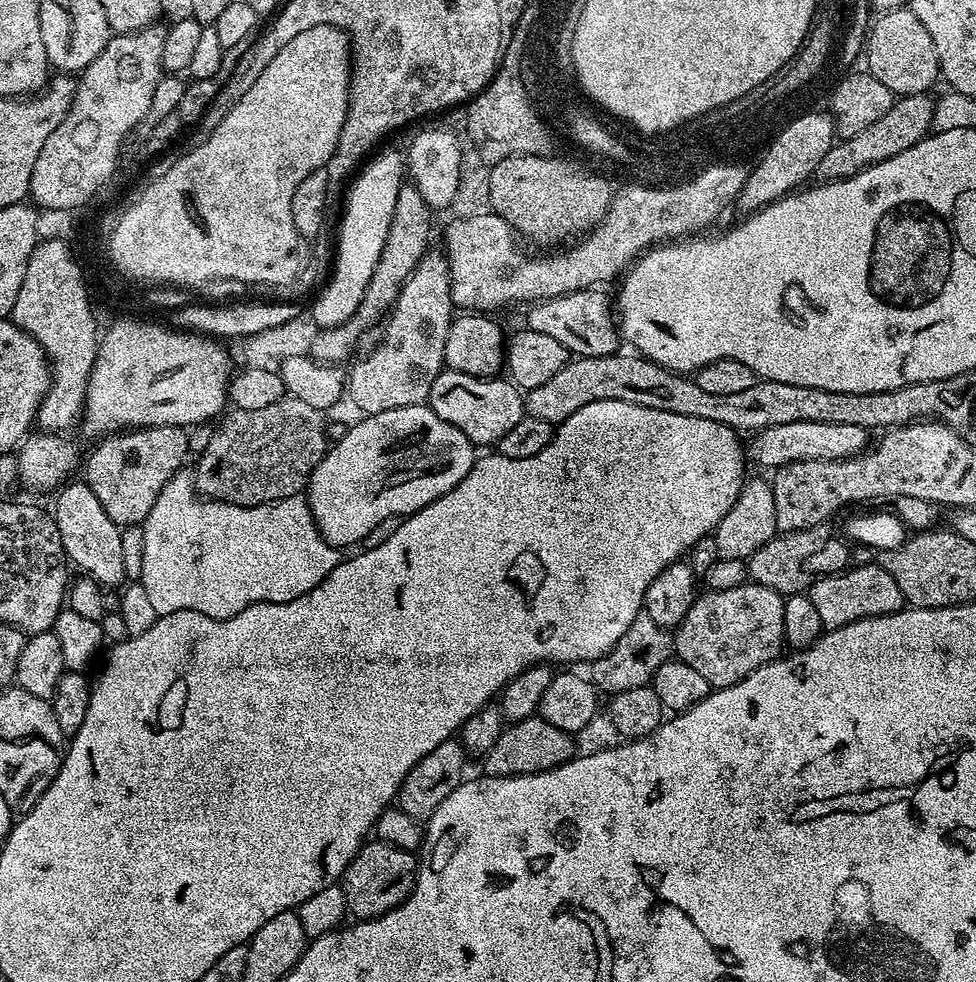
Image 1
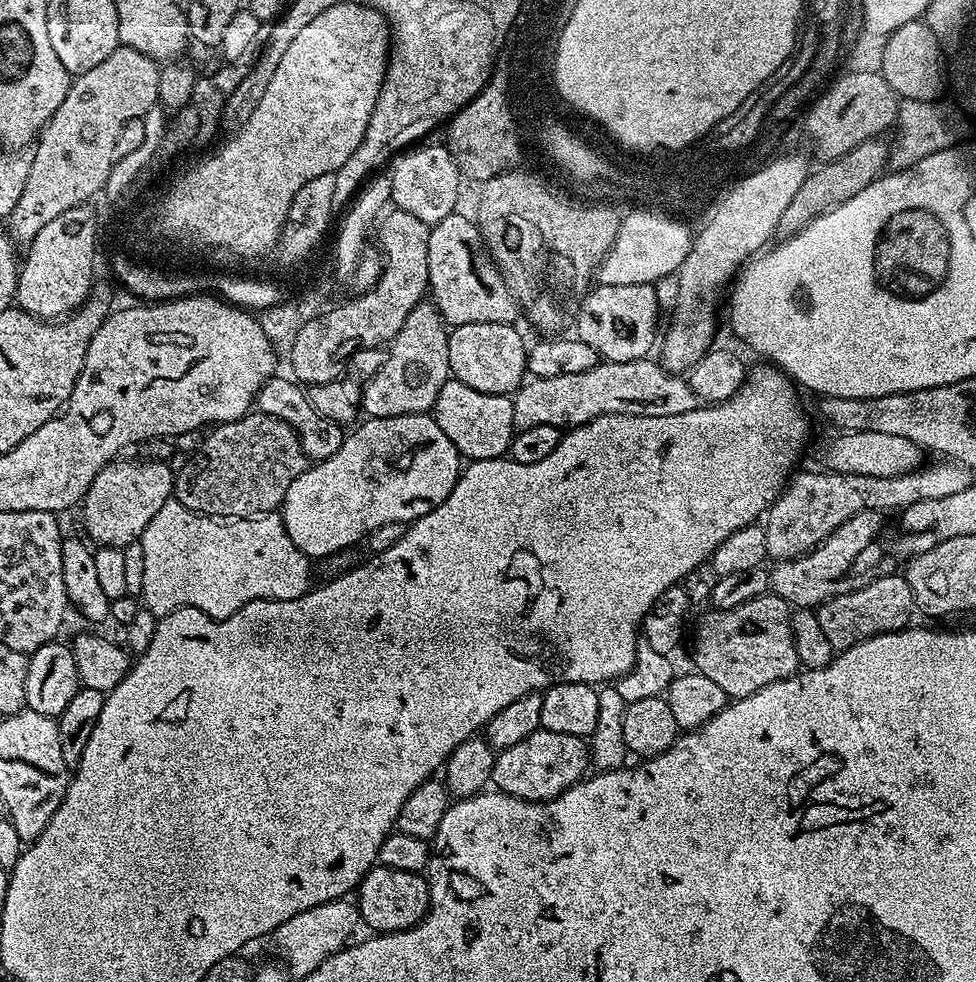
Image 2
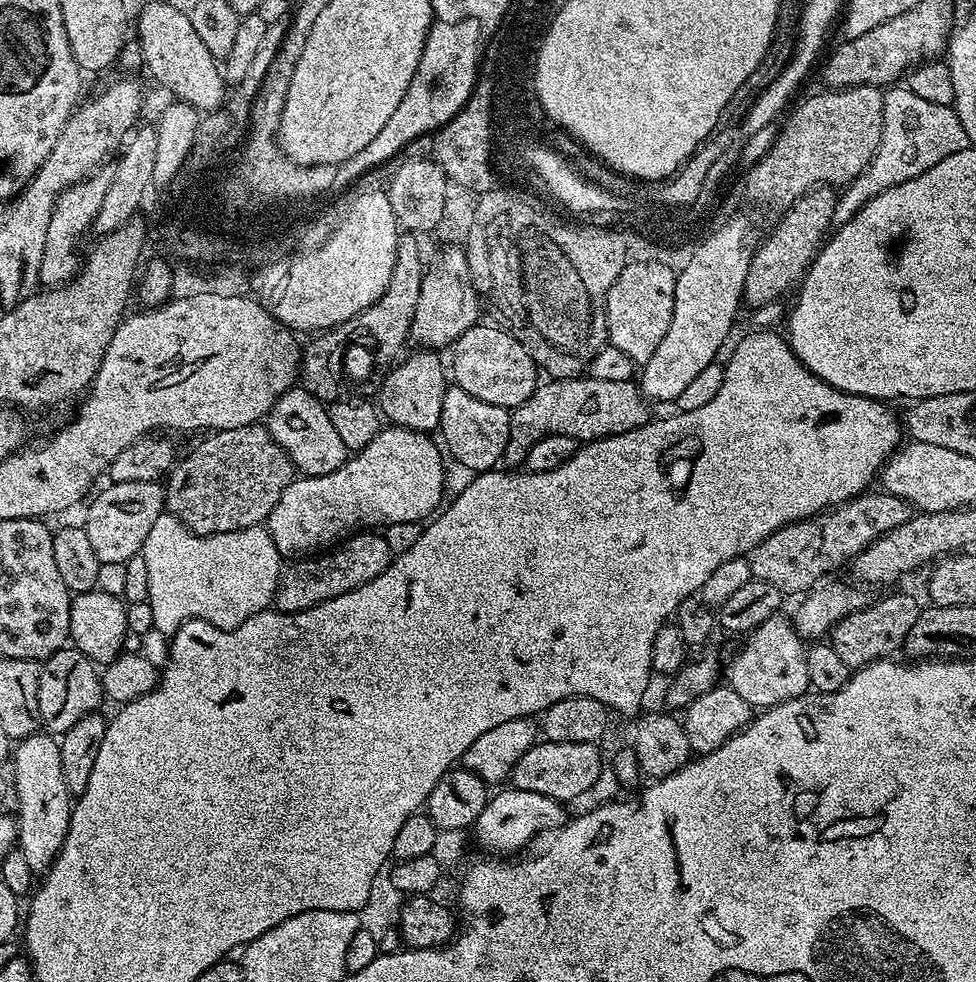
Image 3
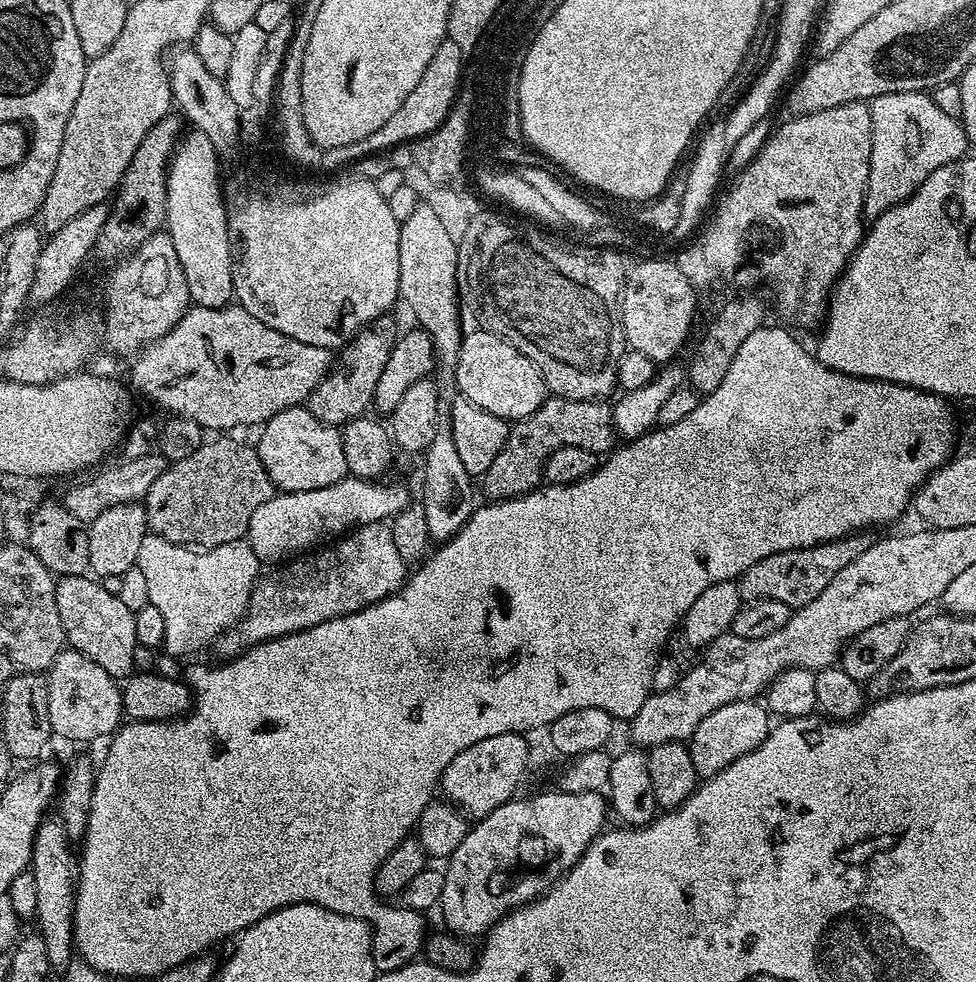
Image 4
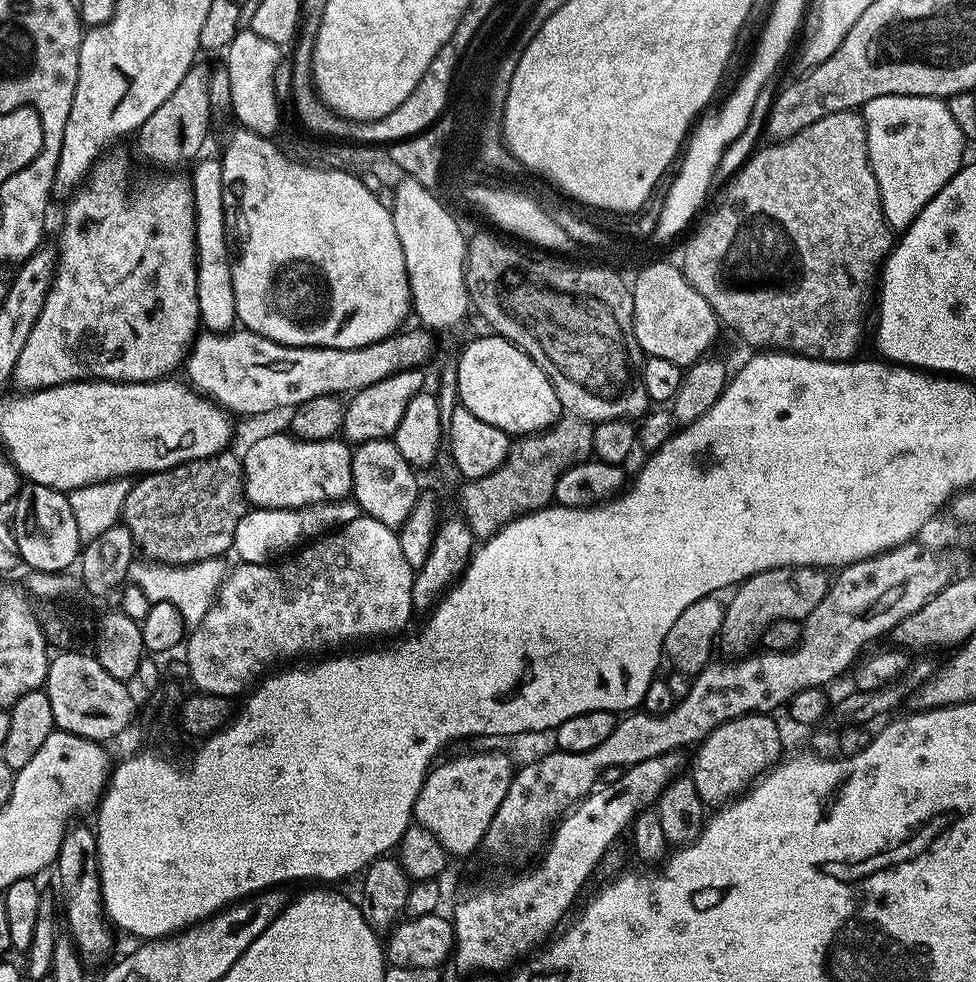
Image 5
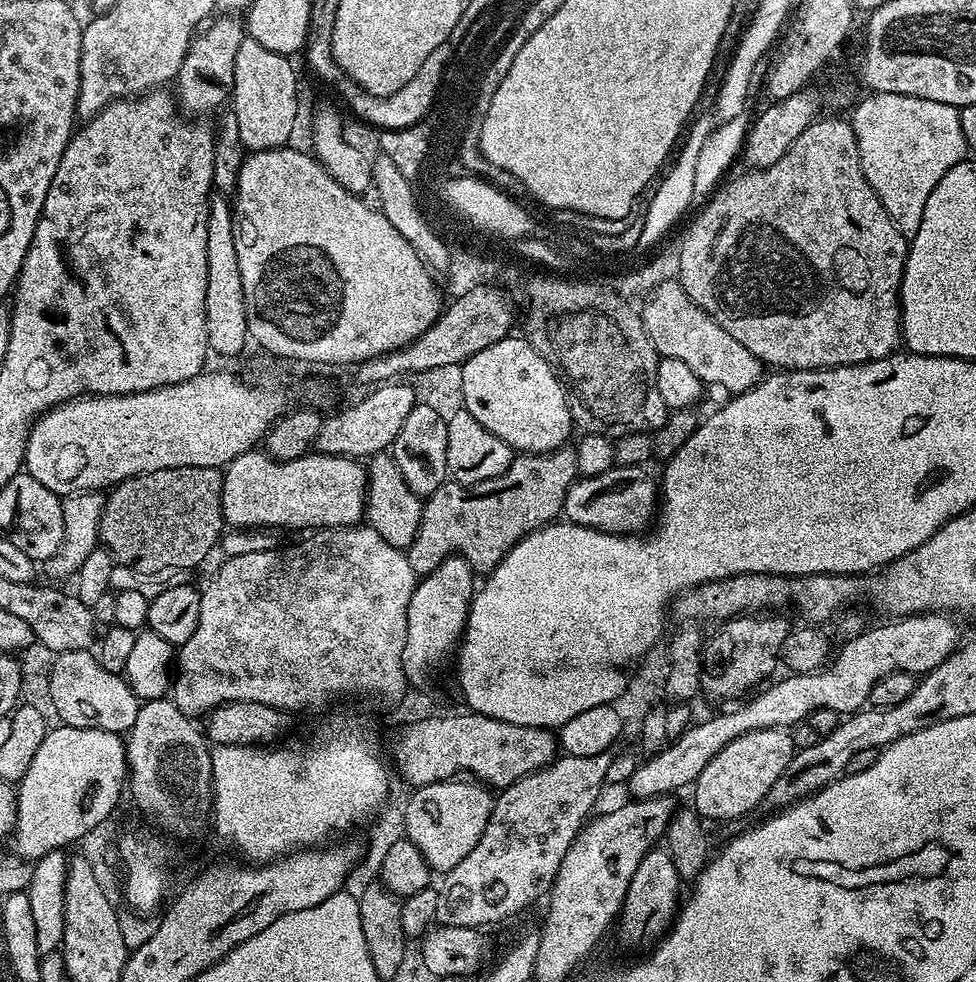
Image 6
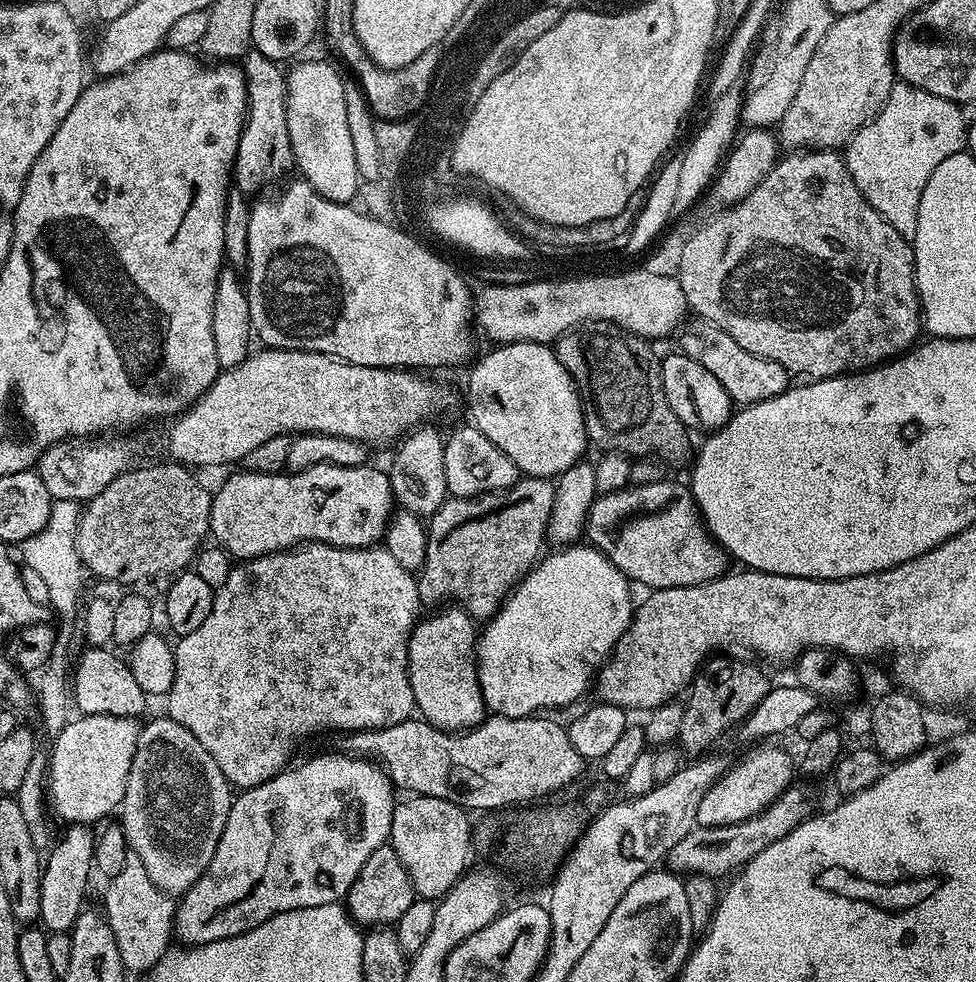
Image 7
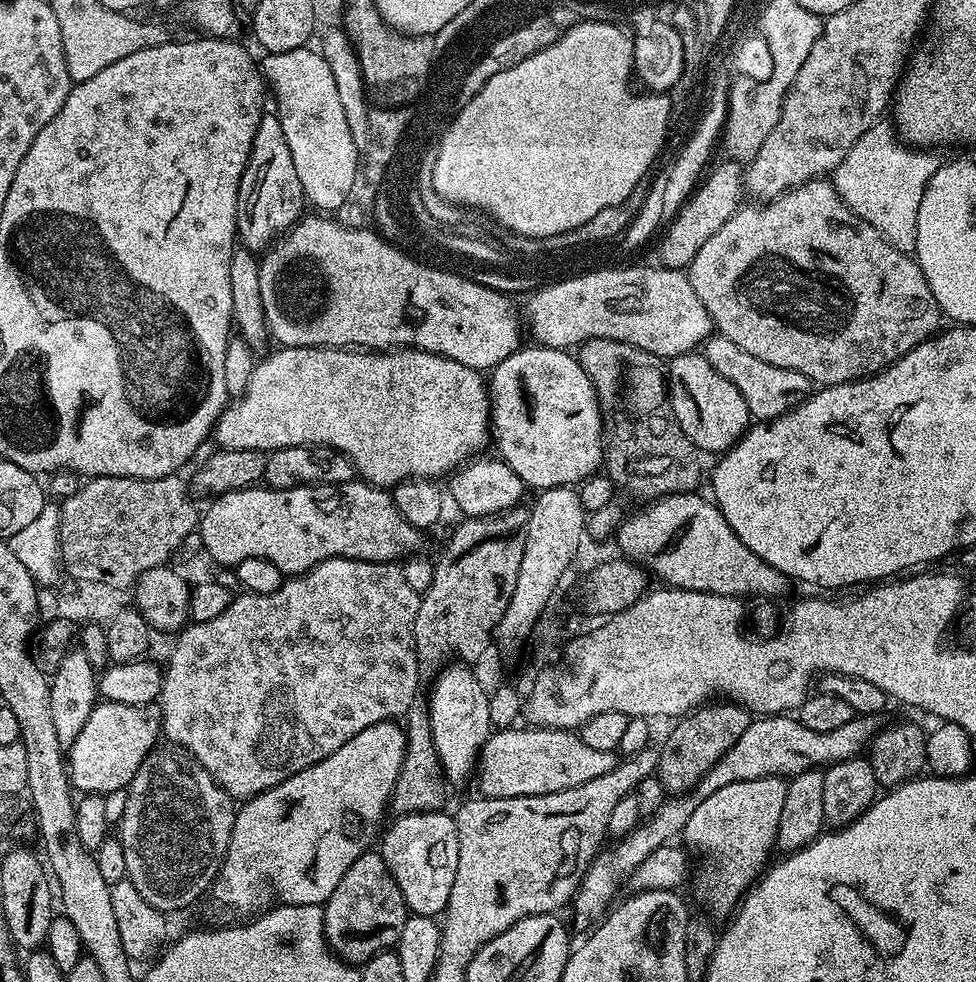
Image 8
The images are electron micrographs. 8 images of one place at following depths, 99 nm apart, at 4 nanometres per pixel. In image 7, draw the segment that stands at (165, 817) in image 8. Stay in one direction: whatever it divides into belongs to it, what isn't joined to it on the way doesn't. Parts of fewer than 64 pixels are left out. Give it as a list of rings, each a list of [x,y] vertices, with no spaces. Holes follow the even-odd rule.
[[[160,714],[157,720],[141,727],[134,758],[130,762],[130,774],[126,778],[124,801],[118,809],[118,823],[128,850],[138,854],[150,882],[158,891],[179,898],[187,888],[194,886],[194,882],[198,882],[198,878],[202,878],[206,866],[210,866],[210,858],[214,858],[214,850],[218,850],[218,838],[222,838],[233,799],[234,789],[222,770],[218,770],[218,762],[210,758],[206,746],[202,746],[190,730],[166,714]]]

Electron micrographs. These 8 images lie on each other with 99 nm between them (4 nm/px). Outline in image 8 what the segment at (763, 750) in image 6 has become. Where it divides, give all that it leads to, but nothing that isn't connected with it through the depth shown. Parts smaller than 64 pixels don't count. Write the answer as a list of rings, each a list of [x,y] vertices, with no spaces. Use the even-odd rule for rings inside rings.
[[[783,776],[730,782],[730,786],[714,790],[714,794],[690,814],[690,822],[686,822],[682,836],[688,839],[687,847],[704,859],[700,869],[694,872],[696,896],[713,917],[731,917],[748,889],[761,879],[769,863],[768,855],[774,852],[787,789],[788,780]]]

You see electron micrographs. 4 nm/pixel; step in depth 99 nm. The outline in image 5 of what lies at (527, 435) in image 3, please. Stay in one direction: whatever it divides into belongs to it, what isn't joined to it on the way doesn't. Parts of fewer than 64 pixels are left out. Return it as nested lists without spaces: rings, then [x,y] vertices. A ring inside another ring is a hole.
[[[567,414],[561,415],[556,423],[543,428],[541,432],[513,439],[498,470],[494,470],[489,476],[461,483],[459,515],[470,526],[473,537],[493,536],[502,526],[527,512],[537,512],[539,508],[549,507],[553,503],[556,479],[571,464],[581,464],[593,459],[593,446],[593,425]]]

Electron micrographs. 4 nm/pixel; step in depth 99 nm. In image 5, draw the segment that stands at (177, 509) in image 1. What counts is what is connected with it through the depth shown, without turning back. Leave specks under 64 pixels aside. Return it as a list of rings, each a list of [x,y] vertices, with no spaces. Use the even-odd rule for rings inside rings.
[[[136,558],[129,566],[127,579],[146,594],[152,603],[170,602],[174,610],[178,610],[180,619],[185,625],[195,626],[206,618],[210,606],[216,600],[216,595],[224,585],[226,575],[225,561],[217,558],[214,560],[199,560],[193,564],[158,564],[149,562],[144,558]]]

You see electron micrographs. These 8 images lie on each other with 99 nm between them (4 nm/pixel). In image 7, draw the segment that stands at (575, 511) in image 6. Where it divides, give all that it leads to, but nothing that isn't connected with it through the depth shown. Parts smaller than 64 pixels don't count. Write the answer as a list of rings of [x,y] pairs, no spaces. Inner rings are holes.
[[[665,478],[649,485],[629,486],[621,492],[605,492],[597,495],[588,512],[586,540],[597,548],[629,581],[645,584],[645,589],[673,588],[674,586],[698,586],[723,576],[729,571],[730,557],[708,532],[700,508],[692,497],[687,483]]]

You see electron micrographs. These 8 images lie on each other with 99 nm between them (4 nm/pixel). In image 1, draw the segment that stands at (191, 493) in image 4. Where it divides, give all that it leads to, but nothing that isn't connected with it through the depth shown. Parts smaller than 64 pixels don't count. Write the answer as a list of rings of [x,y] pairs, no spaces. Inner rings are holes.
[[[290,395],[273,404],[240,406],[232,411],[236,412],[229,411],[215,425],[216,433],[196,460],[195,491],[234,506],[258,506],[301,495],[314,466],[330,447],[325,413]]]

